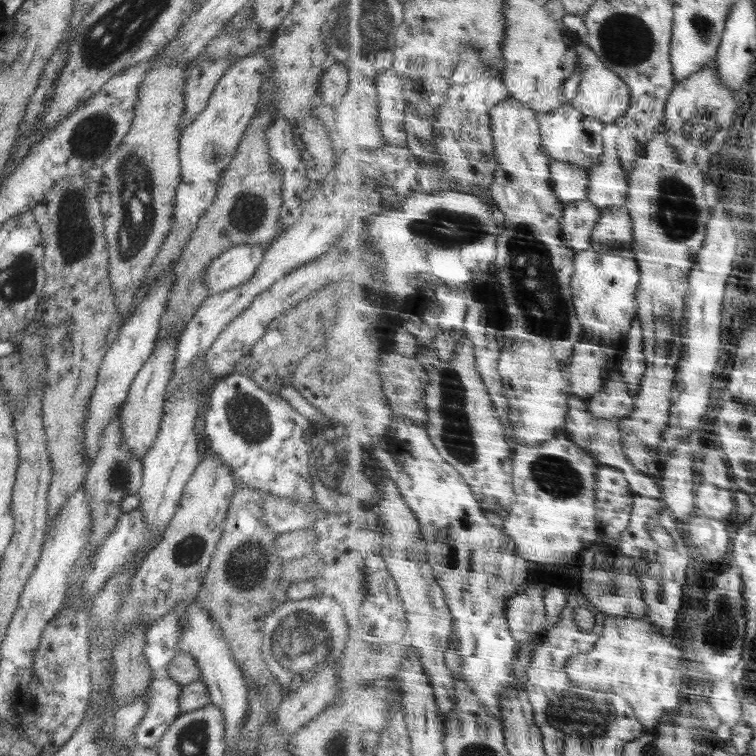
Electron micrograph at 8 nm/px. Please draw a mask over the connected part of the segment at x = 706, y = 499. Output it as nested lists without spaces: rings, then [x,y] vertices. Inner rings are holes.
[[[706,482],[700,486],[696,502],[698,502],[698,508],[702,508],[708,516],[726,518],[736,508],[736,492]]]

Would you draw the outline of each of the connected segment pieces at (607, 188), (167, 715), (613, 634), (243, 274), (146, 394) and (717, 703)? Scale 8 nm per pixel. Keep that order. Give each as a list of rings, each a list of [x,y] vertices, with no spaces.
[[[618,153],[603,155],[600,164],[591,170],[591,189],[588,199],[605,213],[615,206],[624,206],[631,192],[630,176]]]
[[[172,677],[152,680],[149,692],[146,693],[148,712],[140,726],[136,728],[136,742],[144,748],[151,748],[168,730],[169,726],[179,717],[180,693],[182,686]]]
[[[610,616],[603,637],[596,648],[572,657],[568,674],[580,686],[602,688],[624,696],[636,710],[636,716],[648,730],[656,728],[660,720],[682,704],[680,692],[684,678],[684,650],[664,636],[666,632],[648,618]]]
[[[240,244],[224,250],[206,268],[210,294],[221,293],[248,282],[262,262],[265,247],[259,244]]]
[[[180,331],[174,335],[157,339],[154,351],[142,368],[136,373],[126,401],[121,406],[121,422],[123,422],[123,438],[125,446],[133,451],[136,457],[143,459],[146,452],[154,445],[156,441],[160,424],[163,418],[163,405],[166,400],[166,386],[170,382],[170,376],[174,372],[174,358],[176,358],[176,346],[180,338]]]
[[[726,678],[726,680],[718,680],[716,682],[716,690],[712,696],[712,704],[716,708],[716,712],[722,716],[722,720],[730,726],[736,726],[742,722],[744,714],[742,714],[742,700],[738,698],[738,690],[736,684]]]

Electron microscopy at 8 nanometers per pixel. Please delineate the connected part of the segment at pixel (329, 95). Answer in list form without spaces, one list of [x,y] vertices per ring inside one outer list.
[[[330,61],[320,84],[319,102],[336,108],[342,102],[349,81],[352,80],[353,77],[348,75],[347,68],[342,63]]]

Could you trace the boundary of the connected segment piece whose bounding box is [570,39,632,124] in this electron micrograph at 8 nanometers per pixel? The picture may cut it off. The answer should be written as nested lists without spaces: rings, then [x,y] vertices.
[[[581,39],[577,45],[579,64],[583,71],[583,85],[574,101],[574,105],[581,113],[588,117],[603,119],[605,123],[616,123],[626,116],[632,106],[632,89],[615,71],[604,64],[599,54],[587,40]]]

